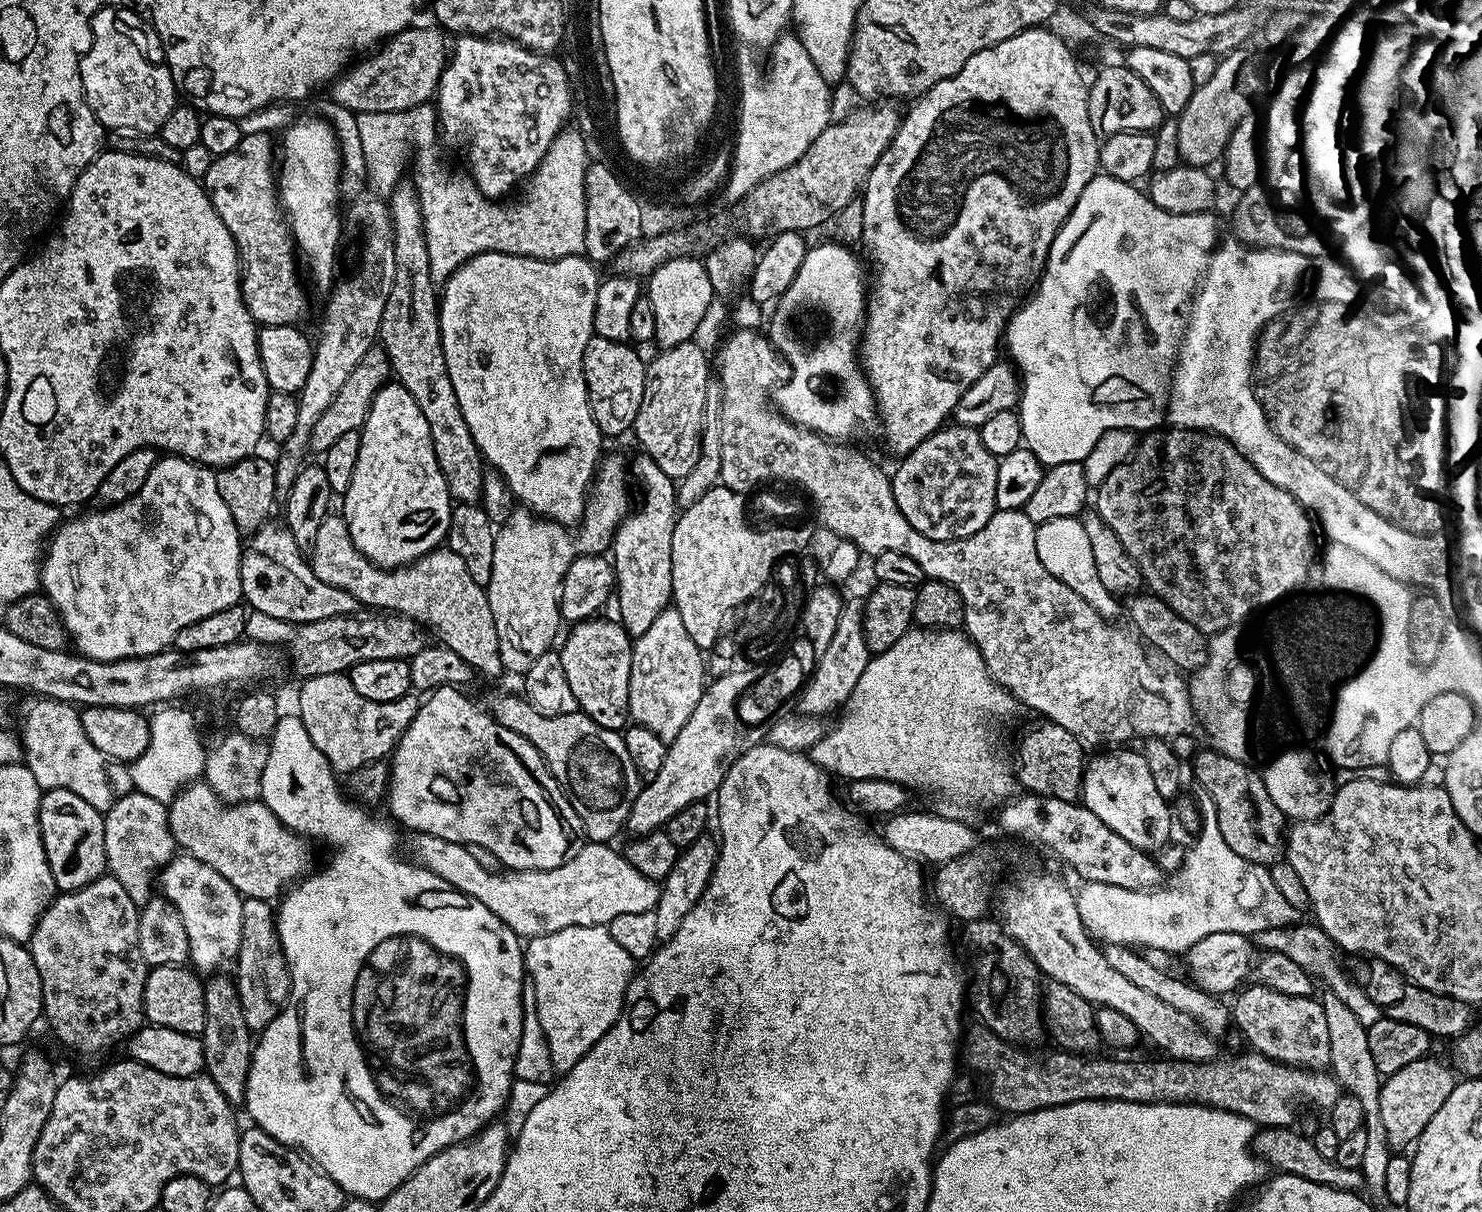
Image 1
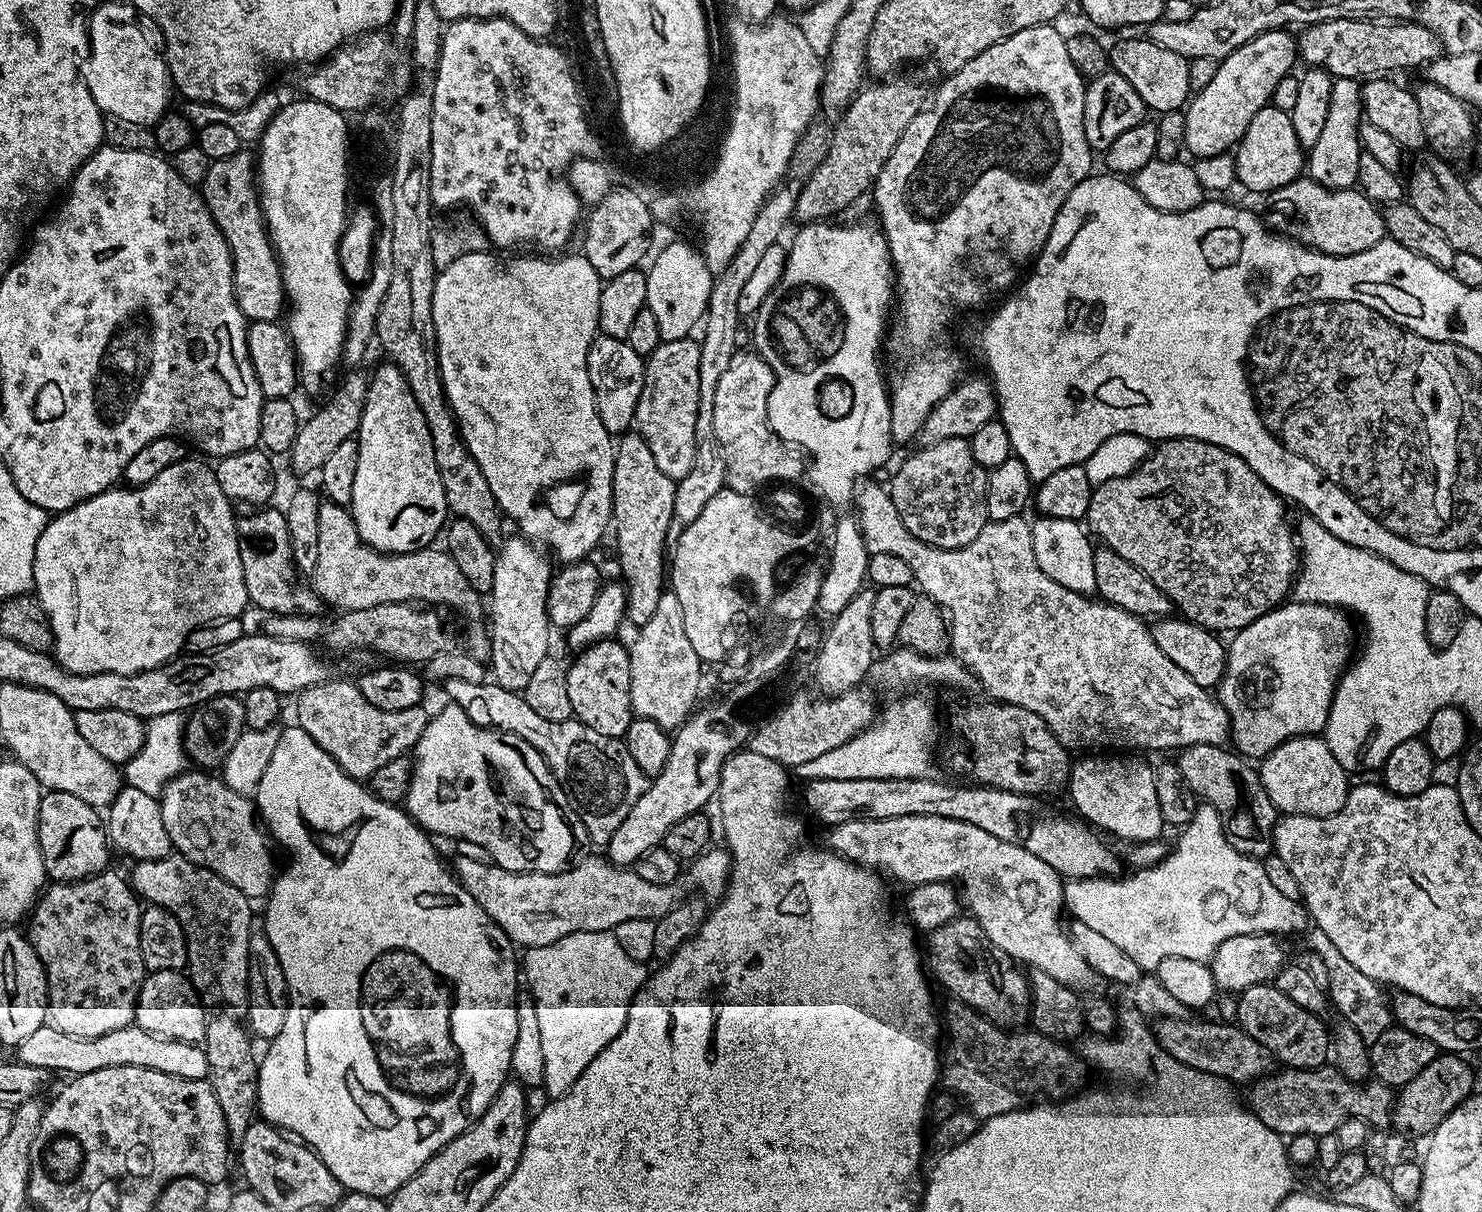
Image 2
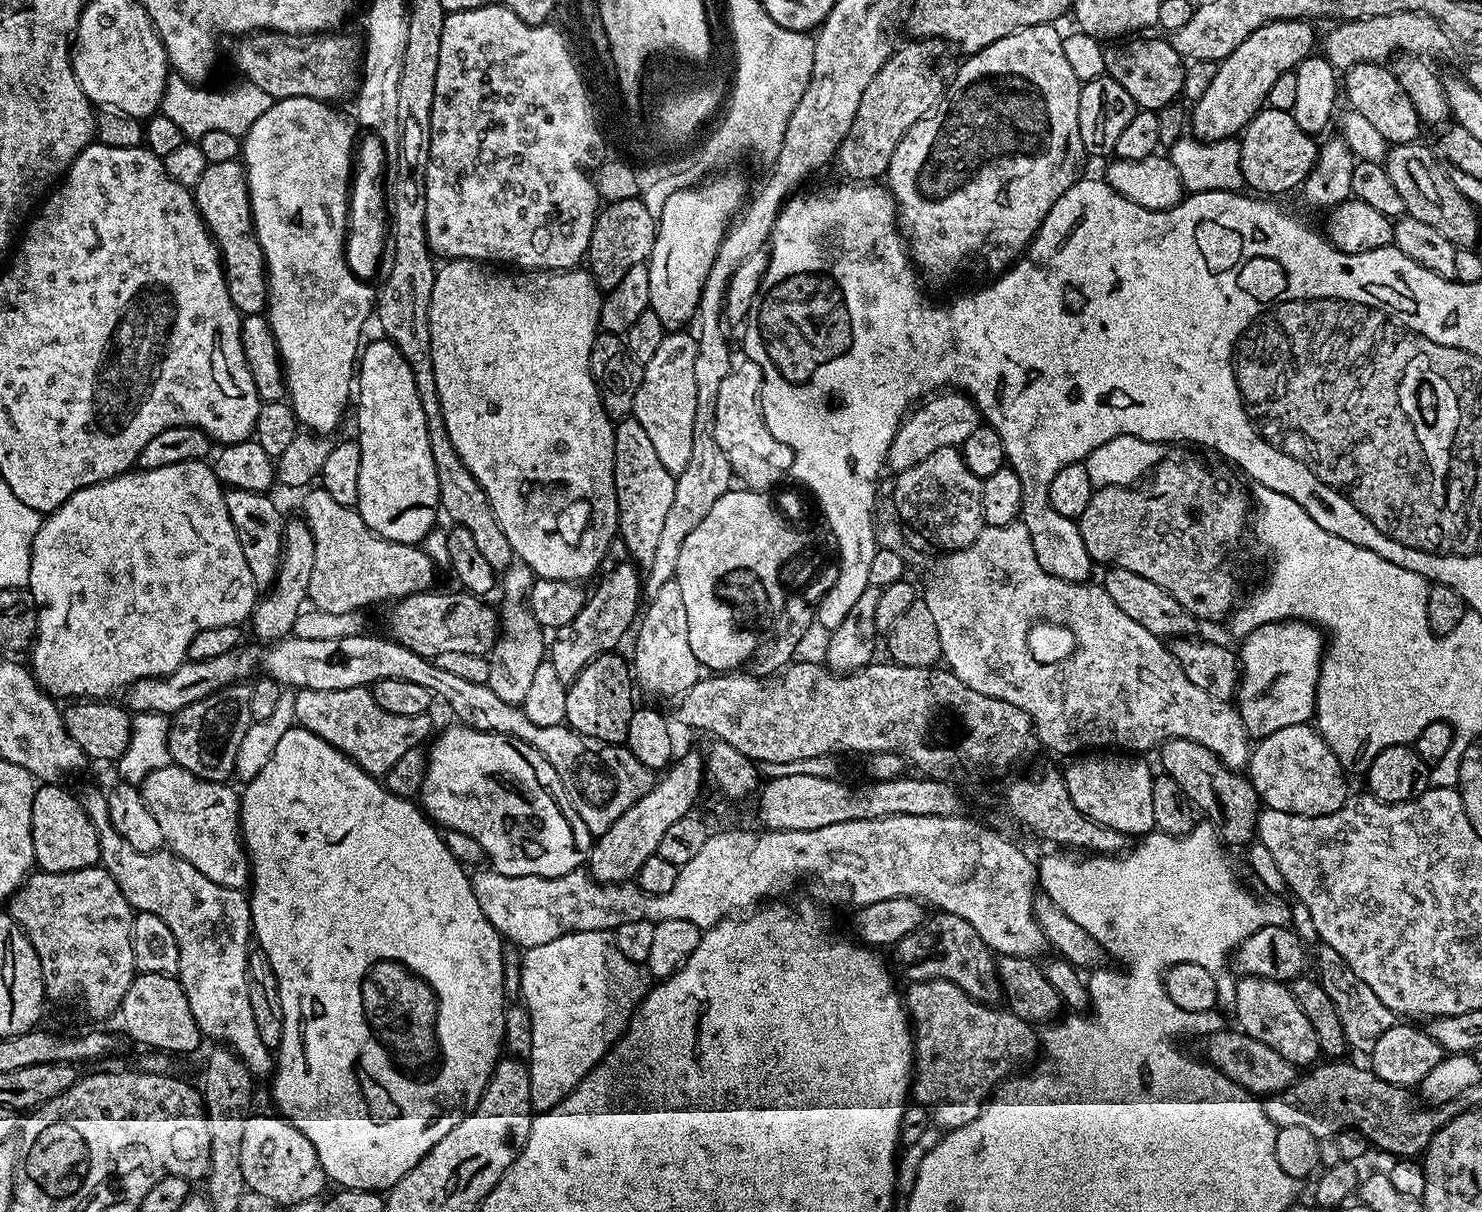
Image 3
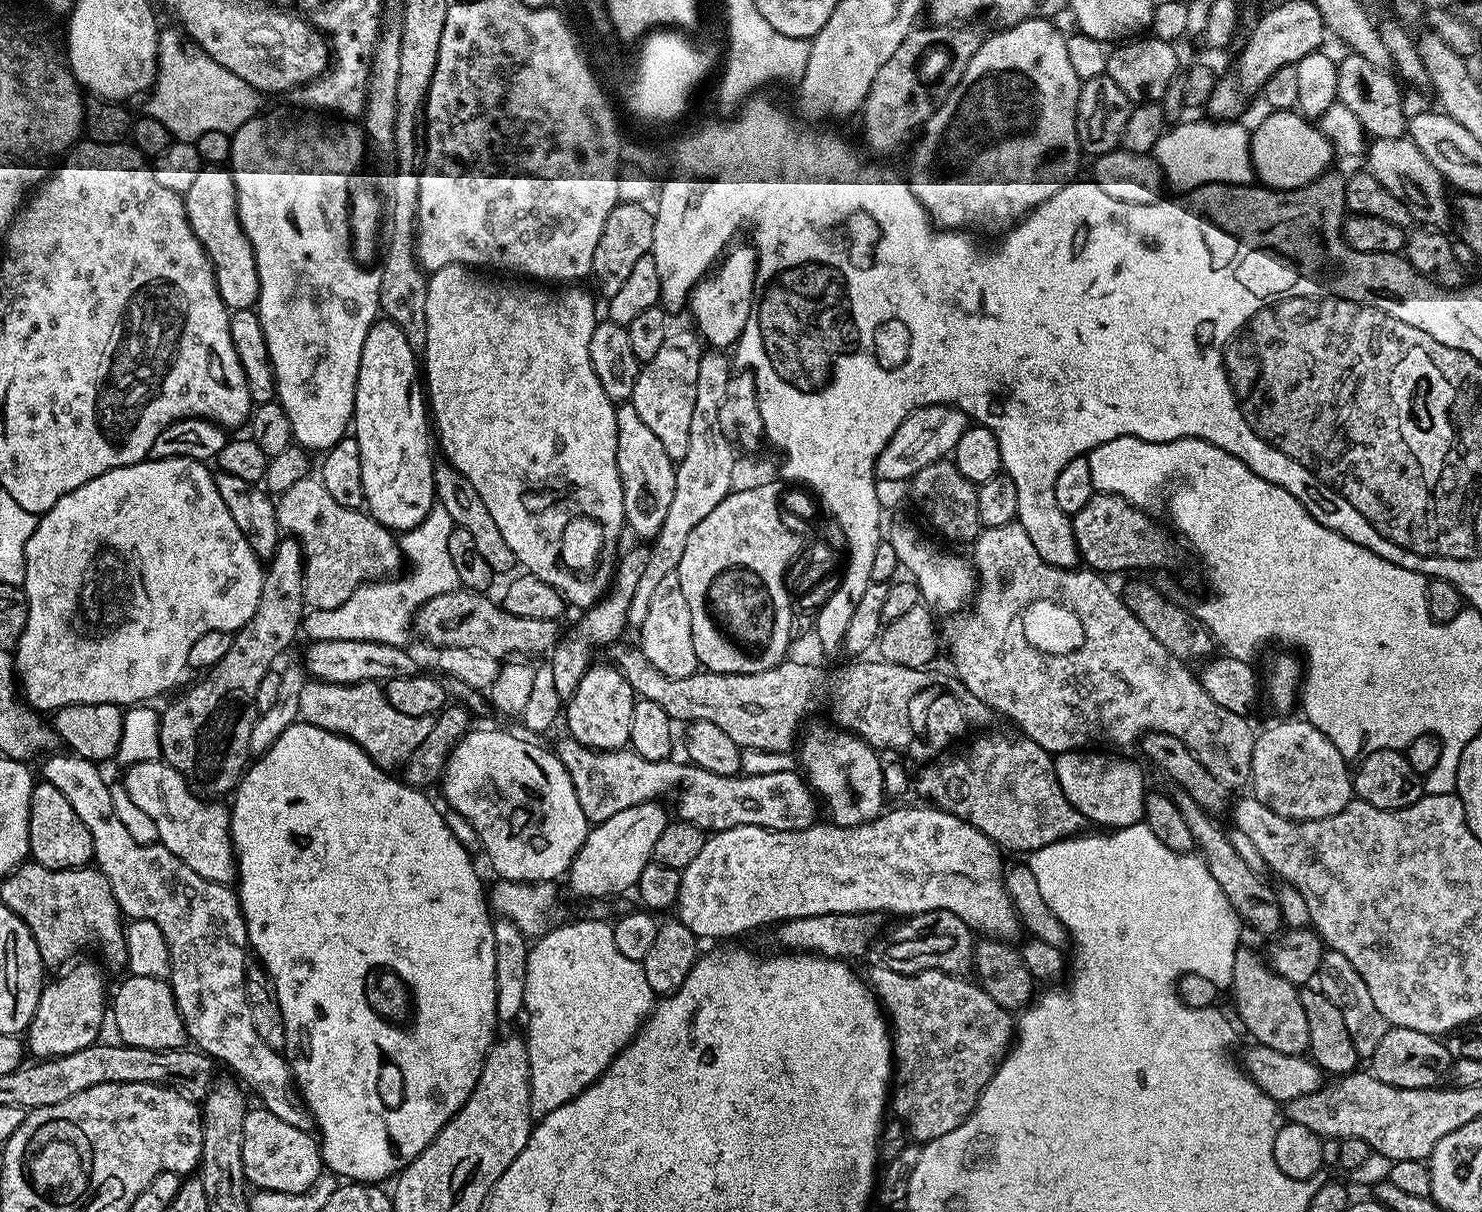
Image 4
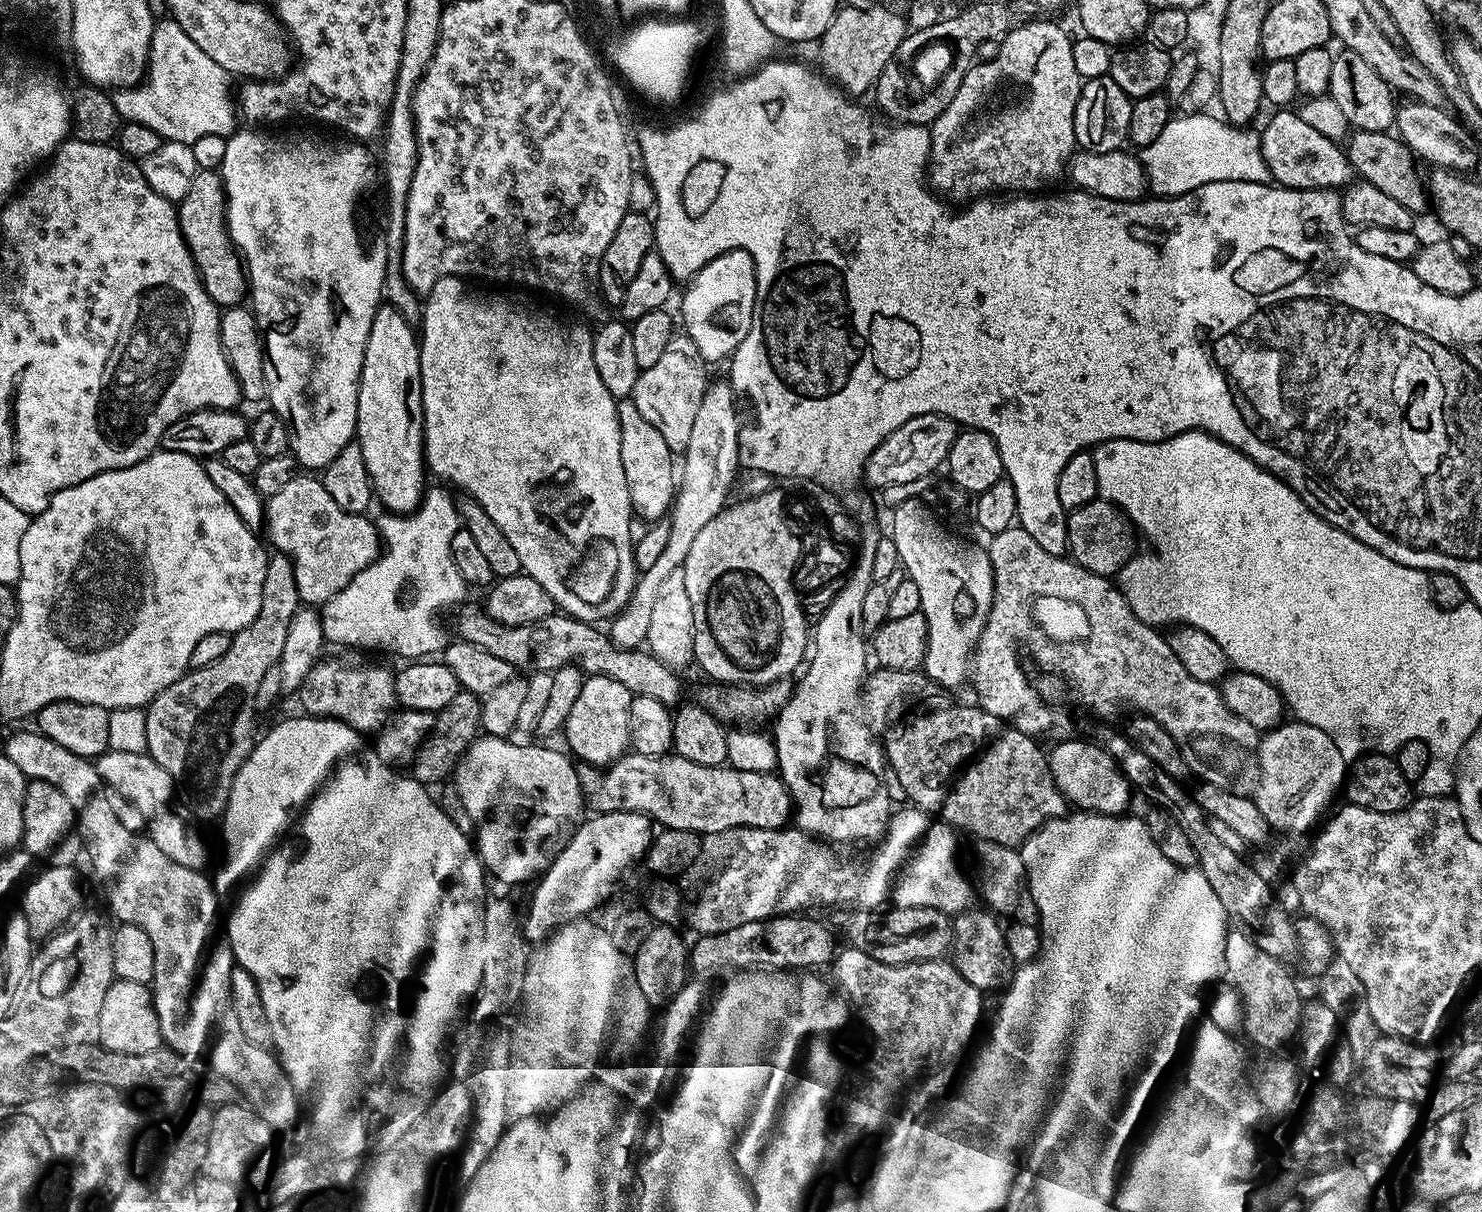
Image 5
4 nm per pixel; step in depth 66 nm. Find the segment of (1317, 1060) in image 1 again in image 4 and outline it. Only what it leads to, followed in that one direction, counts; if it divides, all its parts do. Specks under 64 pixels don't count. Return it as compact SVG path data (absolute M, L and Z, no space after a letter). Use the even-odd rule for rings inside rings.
M1247 946L1237 948L1230 987L1236 999L1236 1012L1255 1043L1270 1046L1270 1050L1279 1050L1281 1054L1302 1056L1308 1052L1310 1029L1306 1026L1306 1013L1302 1010L1297 985L1273 972L1261 953L1259 956L1251 952Z

